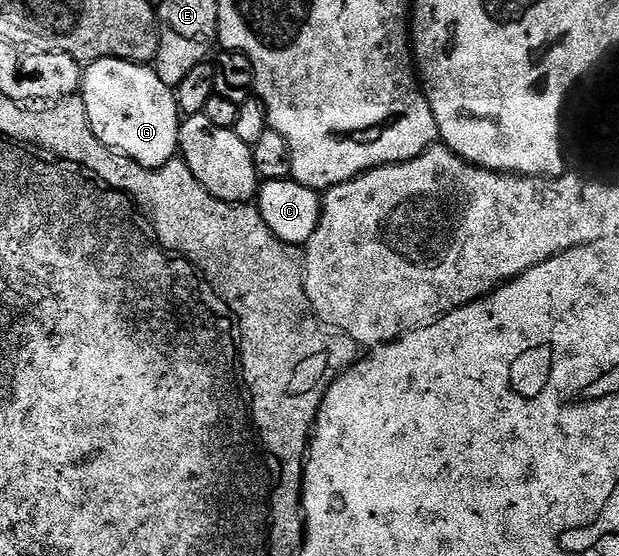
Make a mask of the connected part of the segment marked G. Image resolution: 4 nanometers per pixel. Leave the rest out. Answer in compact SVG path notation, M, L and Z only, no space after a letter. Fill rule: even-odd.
M102 58L83 69L79 95L84 97L90 130L94 130L98 142L107 148L119 152L121 156L129 156L144 168L160 168L166 162L177 159L182 123L180 107L174 89L158 78L155 67L118 58Z

